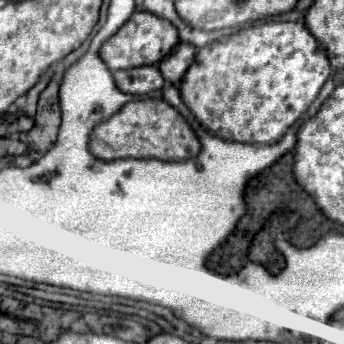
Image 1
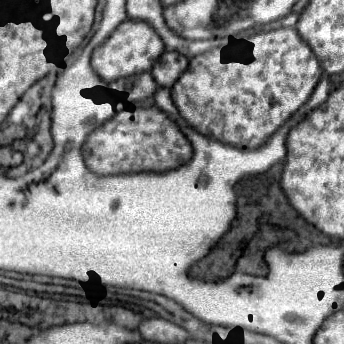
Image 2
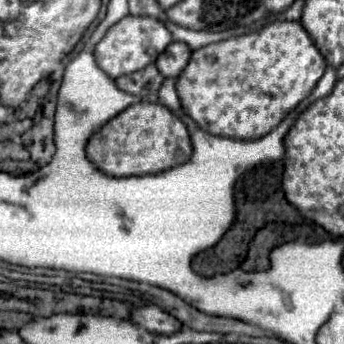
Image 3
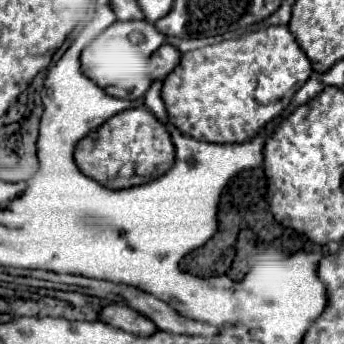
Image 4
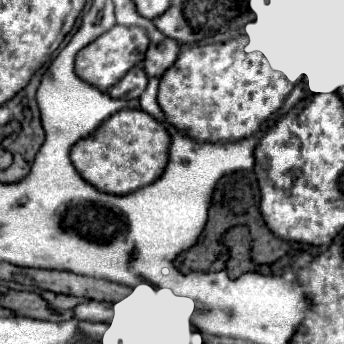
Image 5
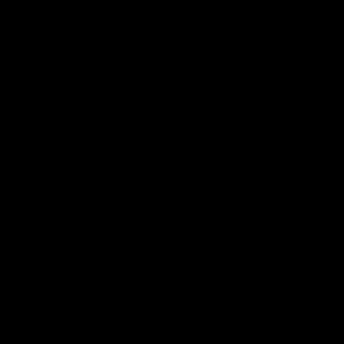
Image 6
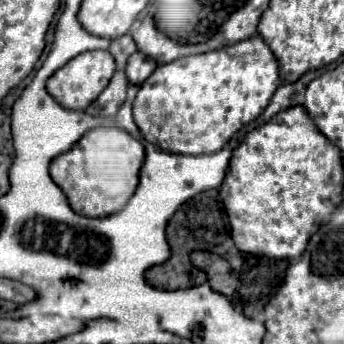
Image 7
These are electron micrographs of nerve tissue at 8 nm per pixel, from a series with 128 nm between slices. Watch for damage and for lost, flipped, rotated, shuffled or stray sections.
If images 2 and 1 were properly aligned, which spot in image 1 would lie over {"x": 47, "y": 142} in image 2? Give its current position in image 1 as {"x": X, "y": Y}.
{"x": 51, "y": 133}

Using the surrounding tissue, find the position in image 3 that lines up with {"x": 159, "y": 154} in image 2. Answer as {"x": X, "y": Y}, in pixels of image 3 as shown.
{"x": 168, "y": 148}

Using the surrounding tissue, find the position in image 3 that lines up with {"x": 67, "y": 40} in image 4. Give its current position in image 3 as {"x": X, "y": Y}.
{"x": 75, "y": 35}

